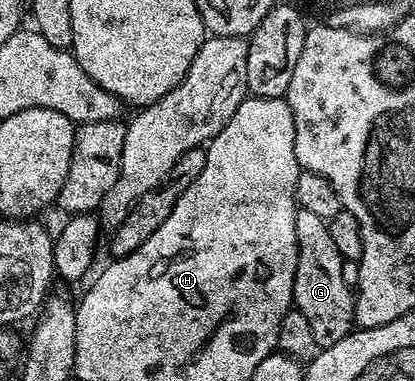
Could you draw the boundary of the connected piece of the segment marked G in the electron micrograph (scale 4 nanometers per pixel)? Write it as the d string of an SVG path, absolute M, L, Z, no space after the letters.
M297 209L296 212L296 243L298 244L298 264L294 272L294 288L292 289L292 300L295 309L310 320L310 329L314 331L314 340L317 347L323 348L338 344L347 334L351 334L356 321L356 300L353 287L348 286L342 280L342 264L344 257L338 252L334 245L334 239L330 236L330 228L322 216L314 216L314 212L306 212Z

